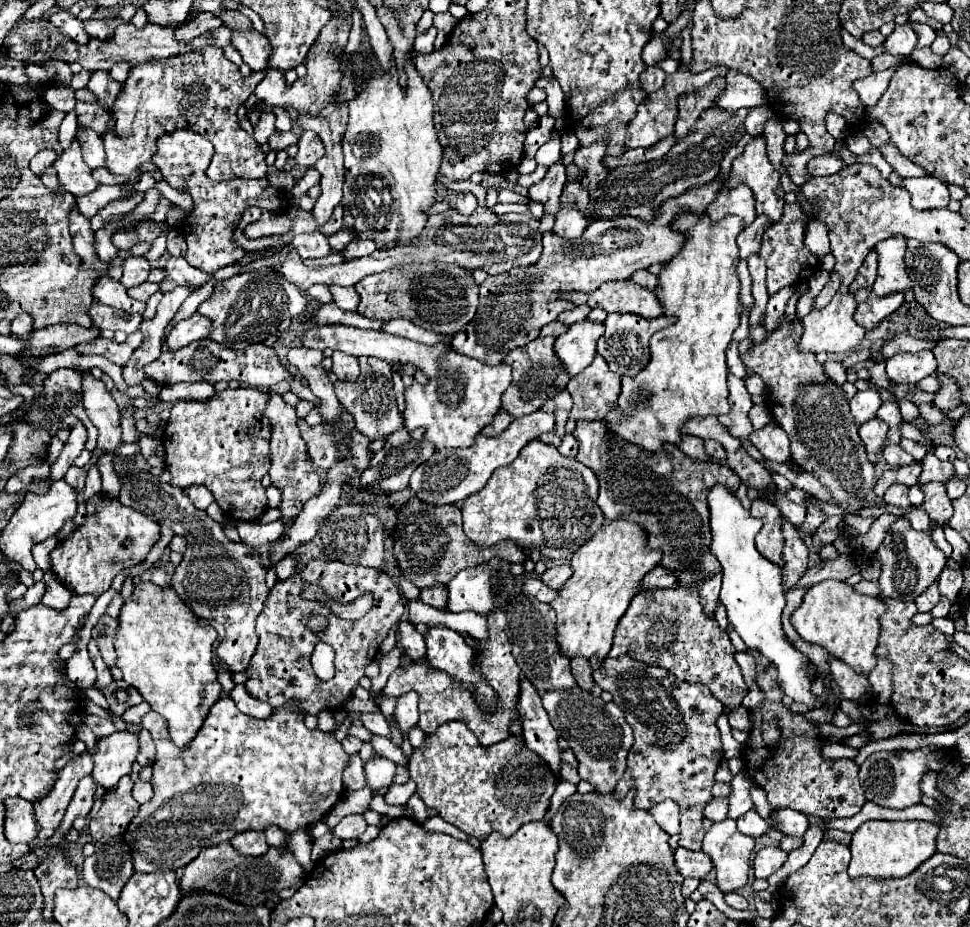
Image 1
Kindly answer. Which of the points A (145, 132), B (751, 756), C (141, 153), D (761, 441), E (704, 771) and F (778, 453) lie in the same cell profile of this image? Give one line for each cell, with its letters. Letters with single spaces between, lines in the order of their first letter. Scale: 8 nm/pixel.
A C
B
D F
E

